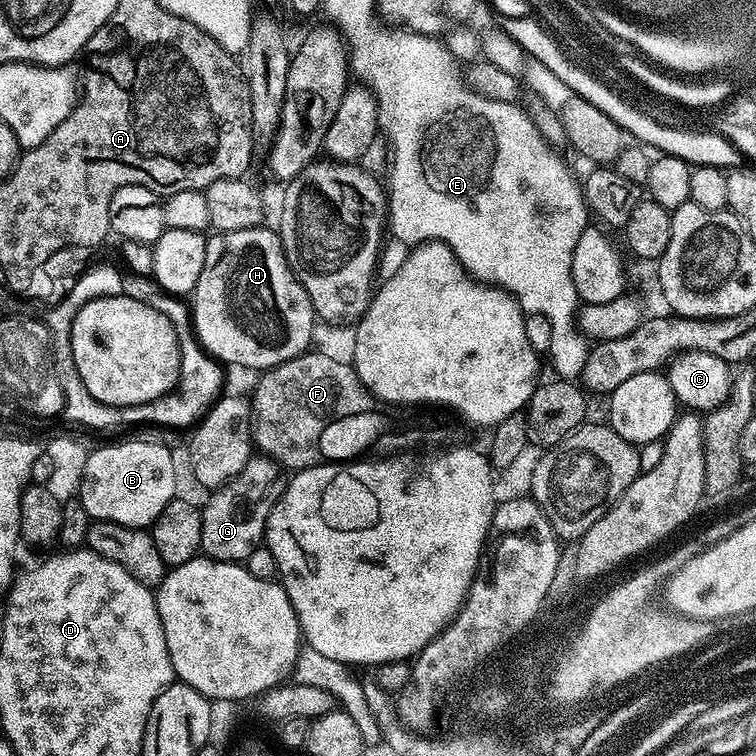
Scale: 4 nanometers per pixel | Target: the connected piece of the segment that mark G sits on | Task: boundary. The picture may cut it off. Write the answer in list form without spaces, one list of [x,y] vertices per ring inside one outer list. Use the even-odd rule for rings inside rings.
[[[254,456],[232,480],[215,489],[208,504],[201,509],[201,553],[208,559],[237,563],[261,545],[269,512],[279,496],[279,467],[269,457]],[[277,486],[277,488],[276,488]]]

